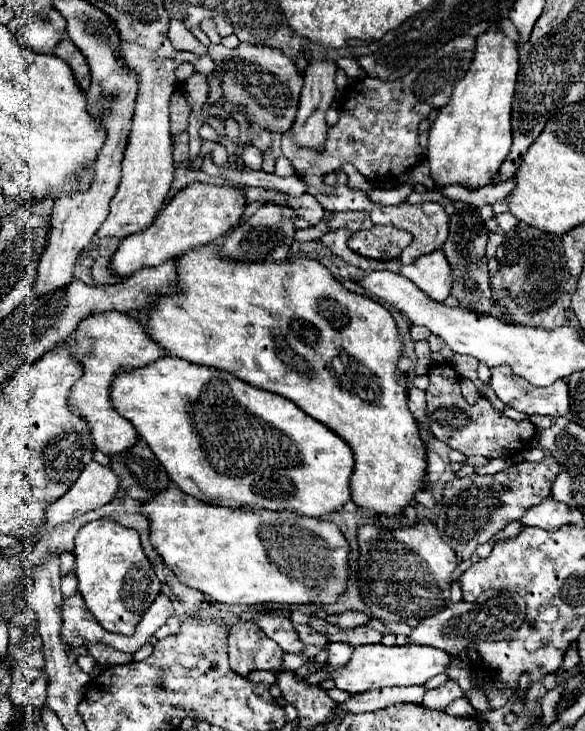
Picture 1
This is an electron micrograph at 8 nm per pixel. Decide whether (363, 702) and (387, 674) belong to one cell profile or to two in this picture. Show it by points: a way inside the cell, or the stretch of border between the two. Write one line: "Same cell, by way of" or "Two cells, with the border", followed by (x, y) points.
Two cells, with the border (353, 695), (358, 695), (362, 692), (367, 692), (368, 690), (390, 686), (406, 687), (424, 685)

